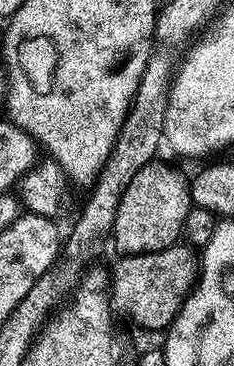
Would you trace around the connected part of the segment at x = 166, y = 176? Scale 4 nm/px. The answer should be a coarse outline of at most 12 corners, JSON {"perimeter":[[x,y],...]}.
{"perimeter":[[141,167],[121,195],[118,255],[180,239],[193,204],[177,171]]}

